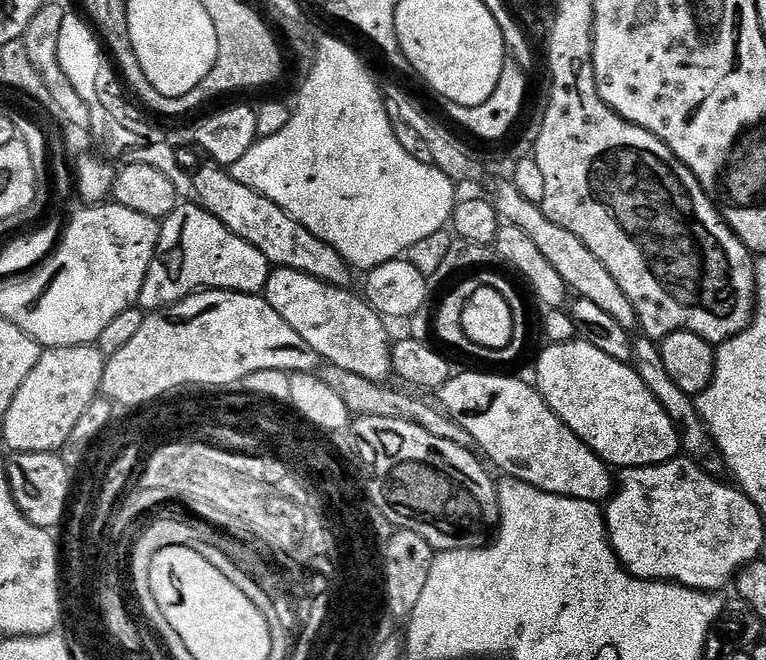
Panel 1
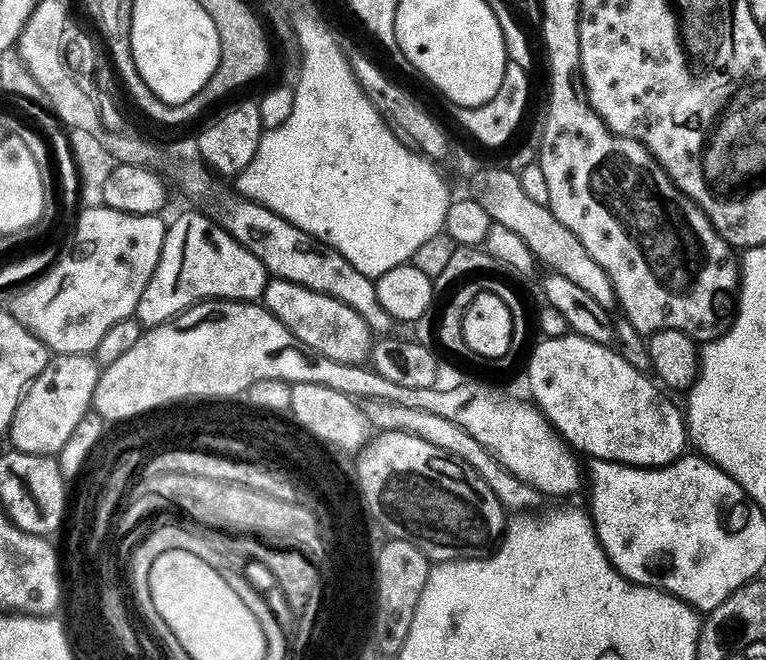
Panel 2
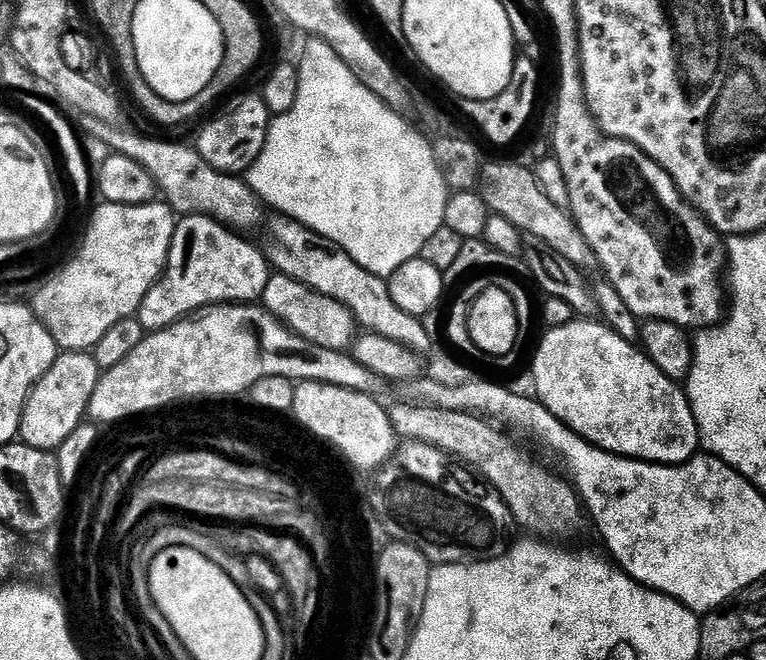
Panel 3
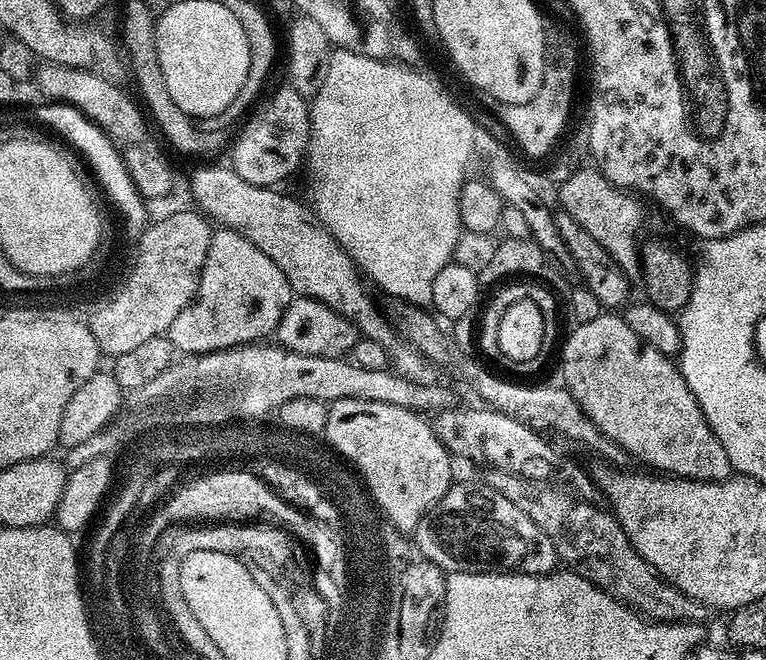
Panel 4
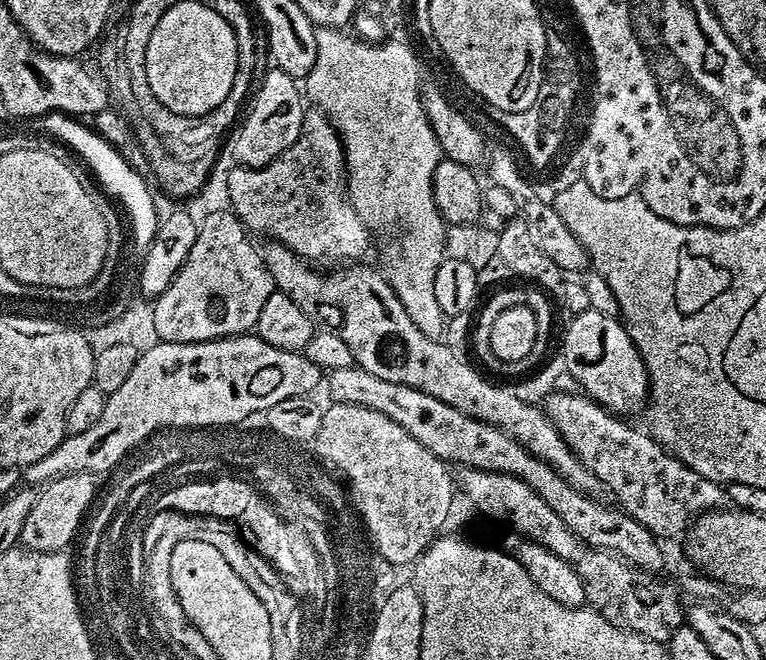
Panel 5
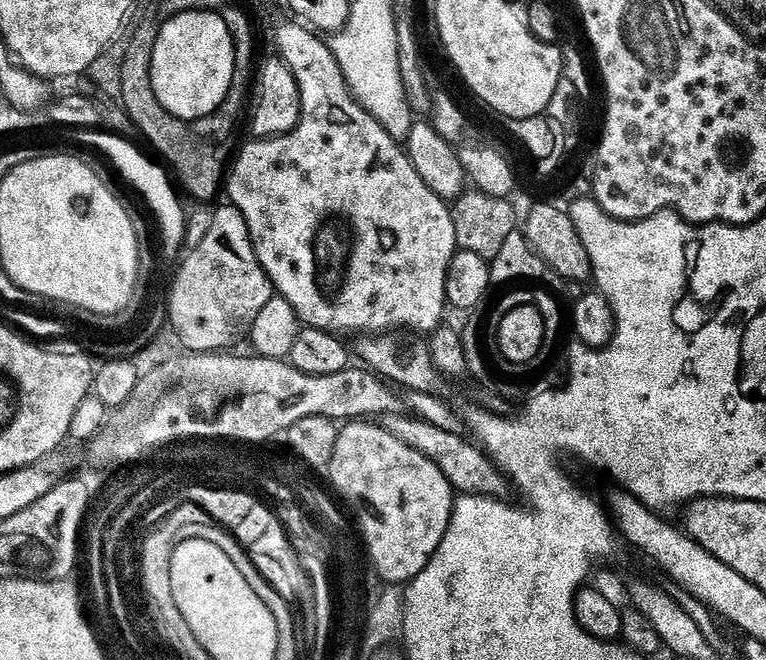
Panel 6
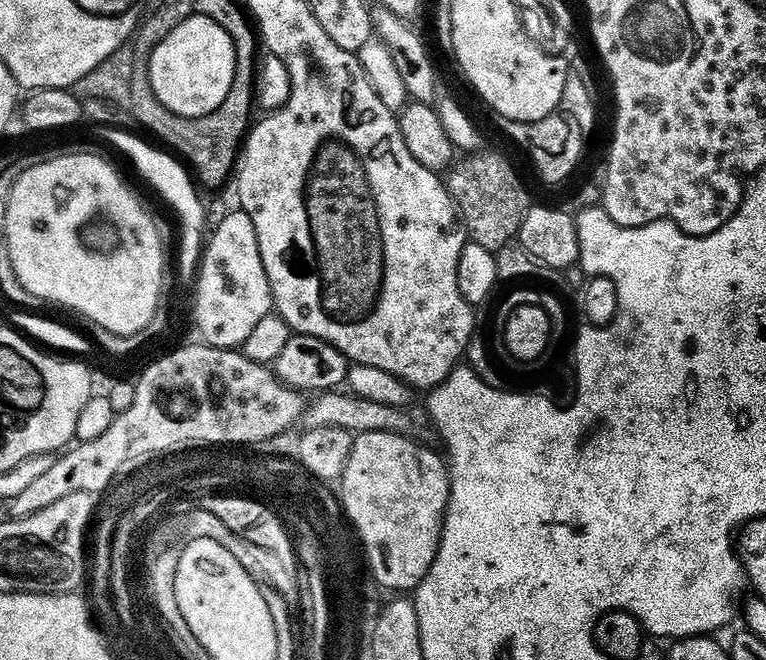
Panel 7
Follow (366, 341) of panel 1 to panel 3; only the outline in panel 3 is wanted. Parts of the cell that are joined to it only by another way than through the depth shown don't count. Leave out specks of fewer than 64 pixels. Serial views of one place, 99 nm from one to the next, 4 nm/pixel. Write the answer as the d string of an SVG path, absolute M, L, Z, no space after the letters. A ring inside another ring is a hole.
M272 274L269 284L262 297L262 304L271 312L285 328L317 344L323 348L329 348L334 352L343 352L351 349L358 336L358 325L352 317L352 311L342 306L334 298L318 294L314 289L305 284L299 284L294 278Z

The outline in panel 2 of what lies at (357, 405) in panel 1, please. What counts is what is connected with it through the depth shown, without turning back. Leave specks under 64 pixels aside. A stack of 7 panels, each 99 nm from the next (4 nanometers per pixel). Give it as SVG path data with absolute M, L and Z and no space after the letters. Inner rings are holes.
M365 400L362 404L364 416L368 419L369 425L373 429L383 432L402 432L404 434L414 434L422 437L432 446L438 446L446 450L450 455L457 456L459 460L464 460L472 467L480 477L494 490L494 494L504 503L505 509L508 510L526 510L530 504L538 499L538 493L526 482L522 482L478 438L466 434L466 430L455 425L454 422L447 421L446 418L439 417L438 414L428 414L426 410L410 410L407 406L386 402L385 400Z

